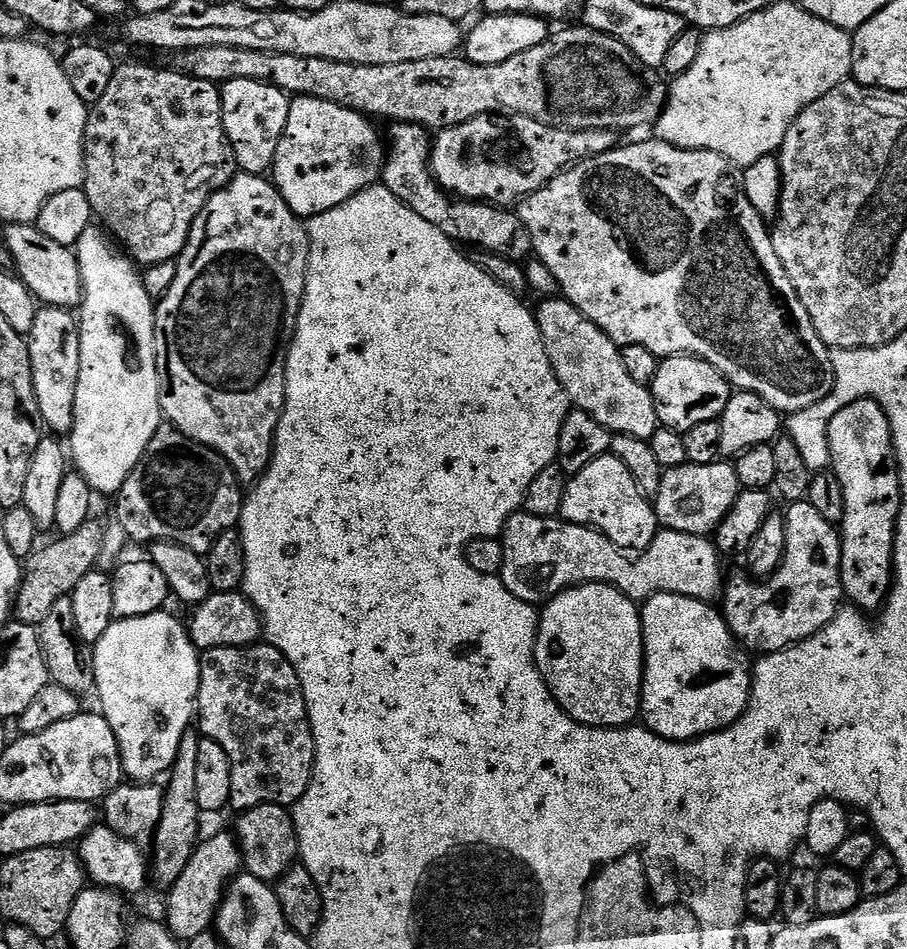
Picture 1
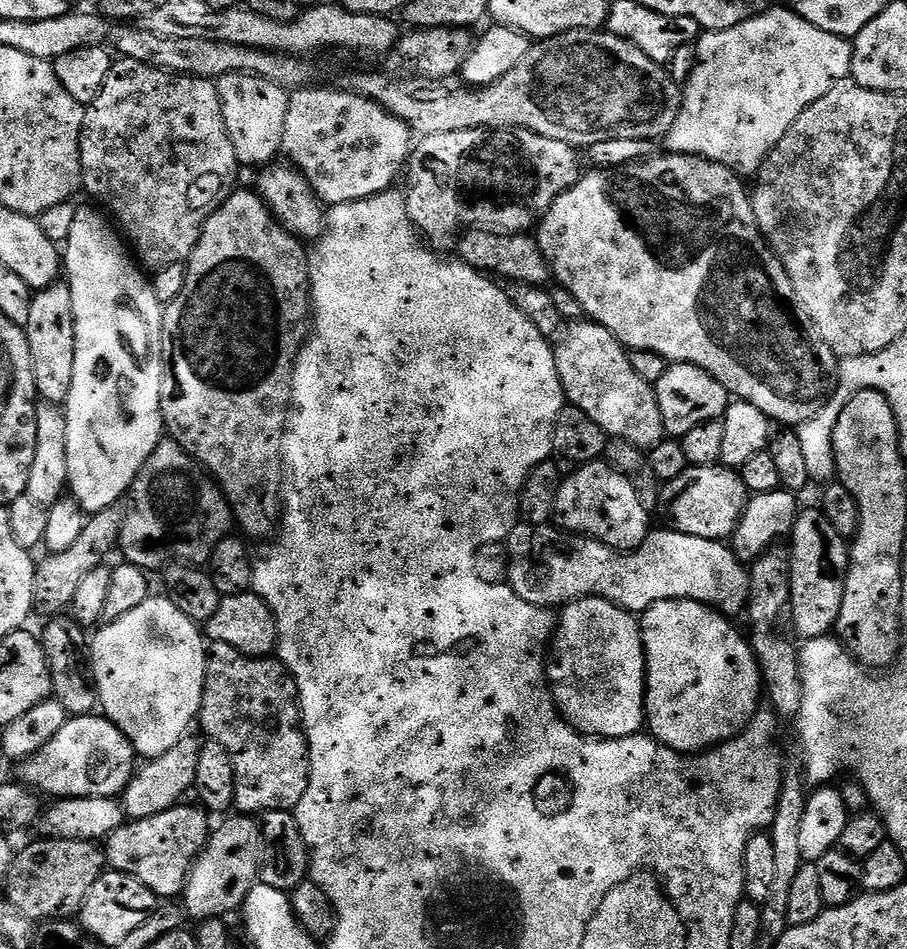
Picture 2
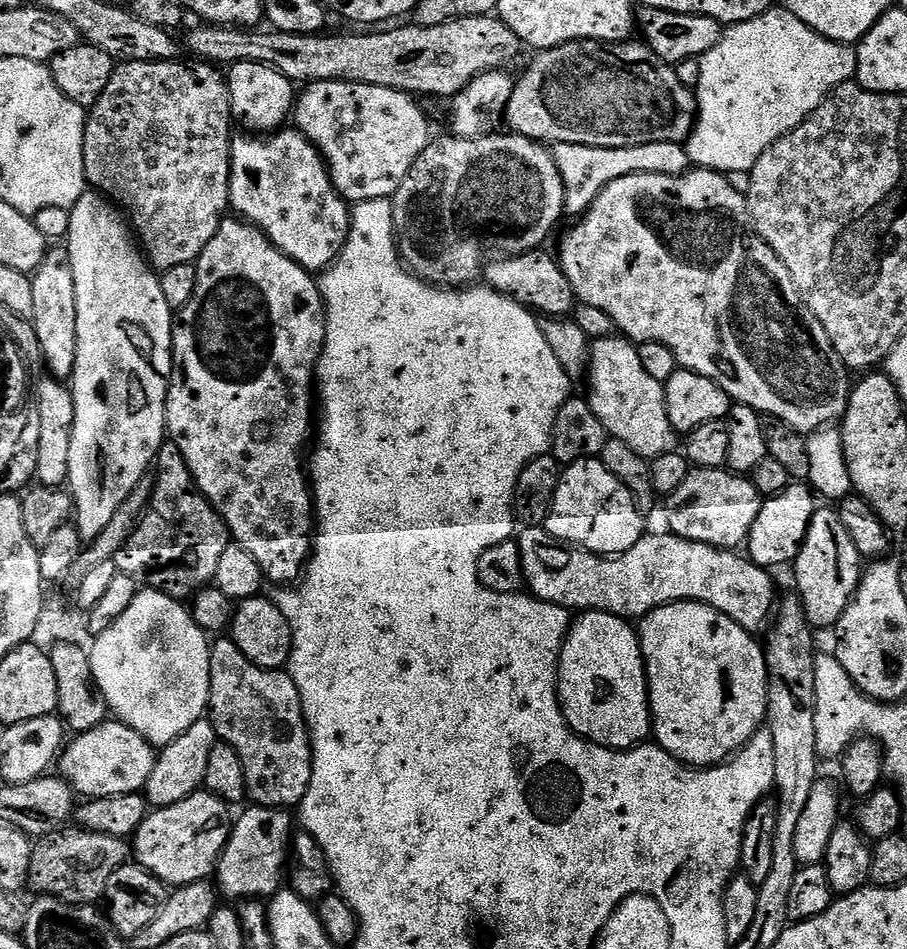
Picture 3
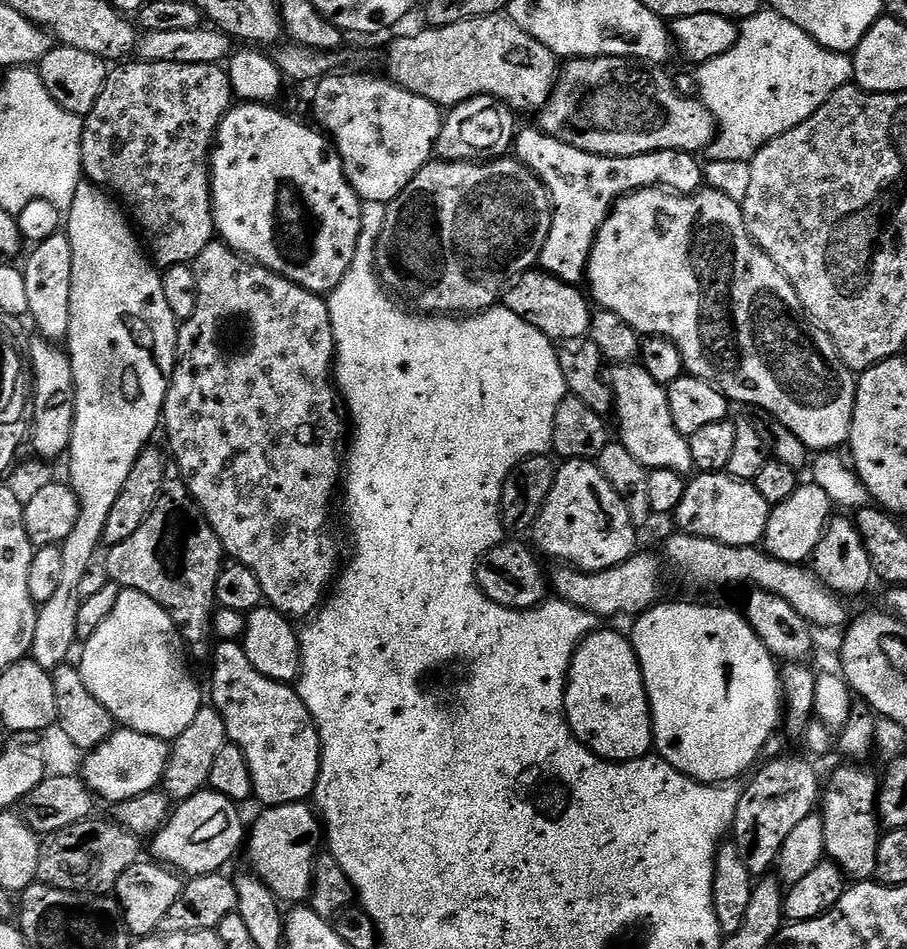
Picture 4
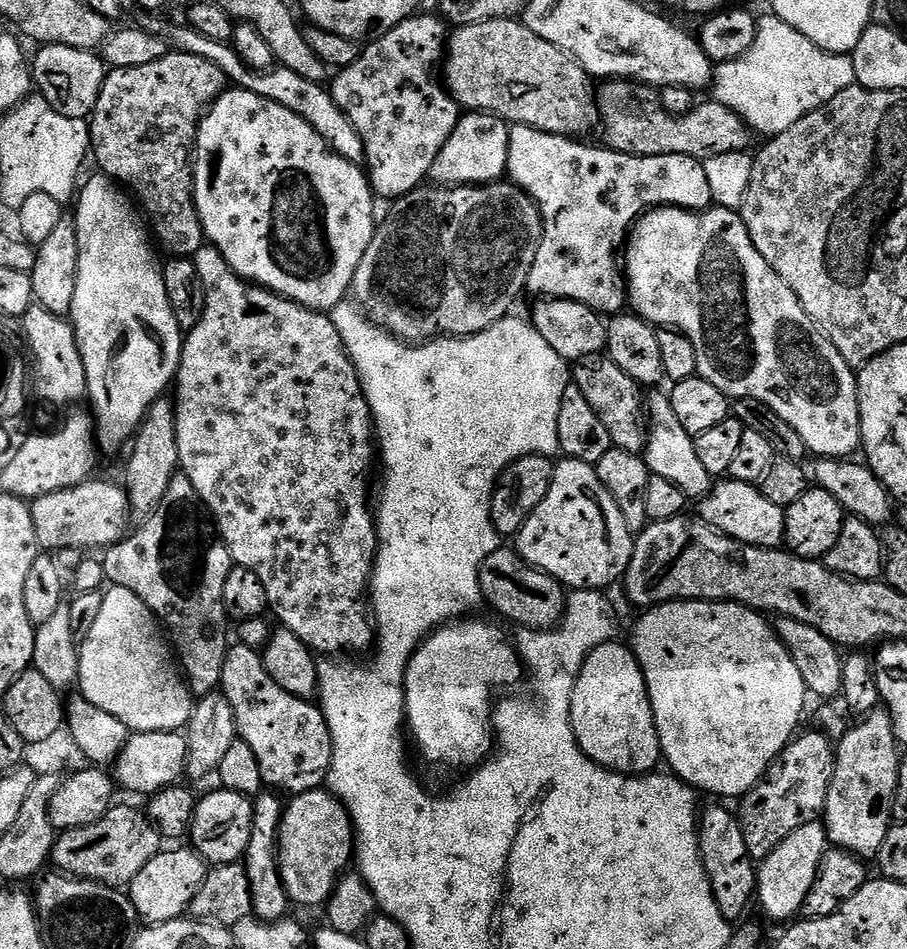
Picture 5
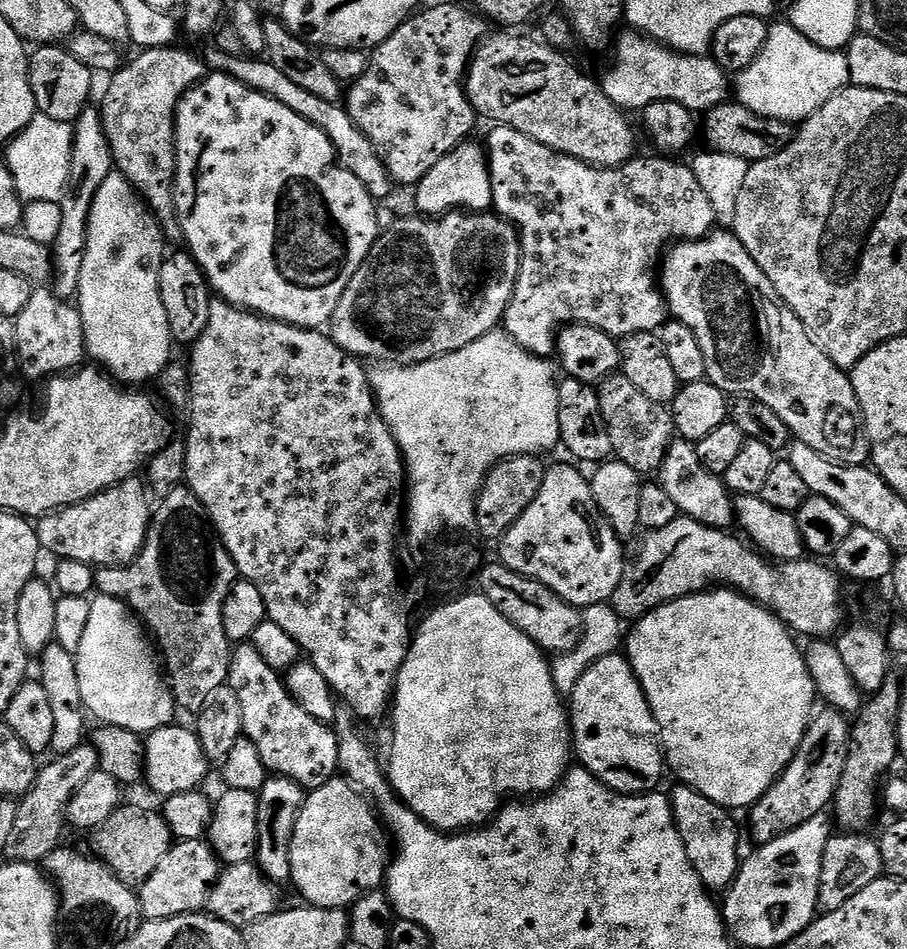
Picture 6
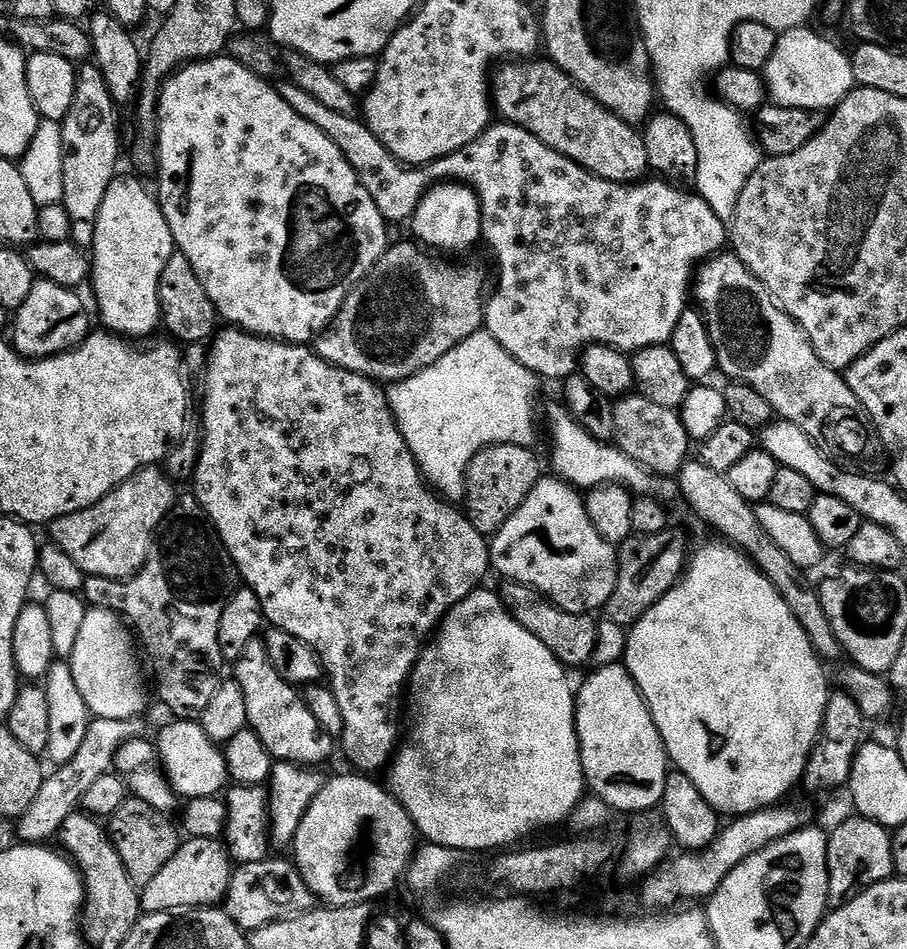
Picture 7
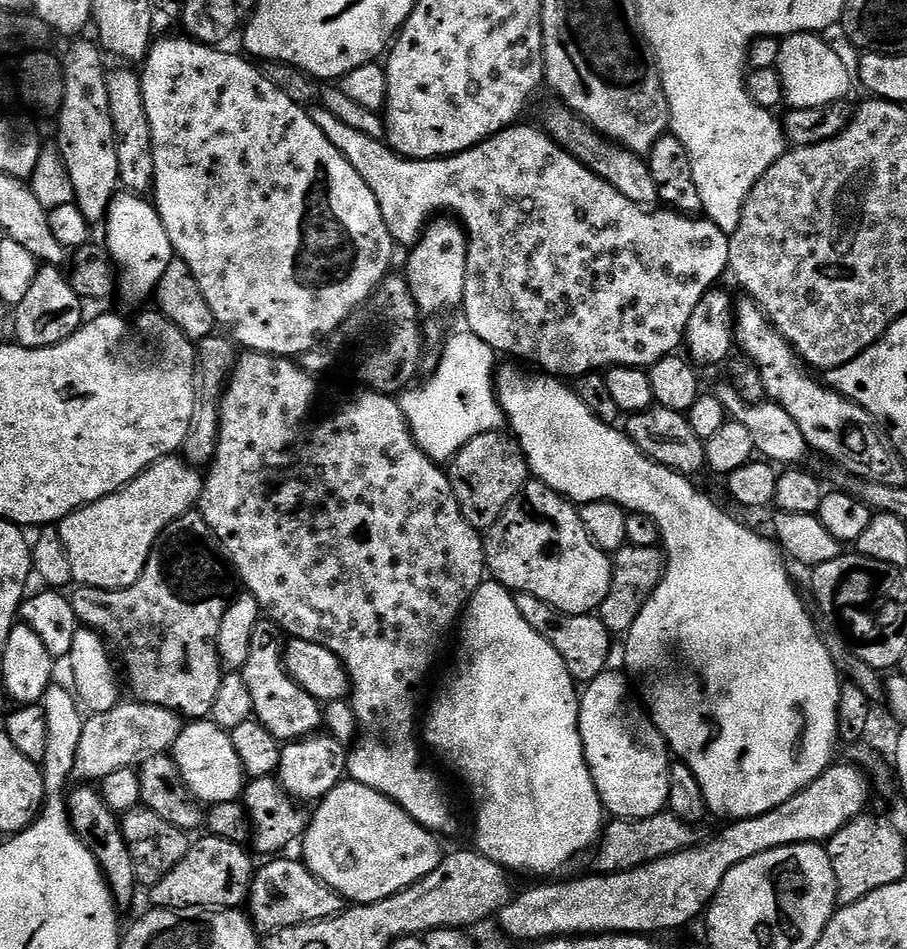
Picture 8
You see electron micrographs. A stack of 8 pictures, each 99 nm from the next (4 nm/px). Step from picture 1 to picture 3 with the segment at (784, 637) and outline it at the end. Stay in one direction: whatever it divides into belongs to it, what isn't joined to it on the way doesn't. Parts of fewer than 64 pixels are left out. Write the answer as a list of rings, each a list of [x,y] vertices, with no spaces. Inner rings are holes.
[[[817,507],[814,518],[810,518],[810,530],[806,530],[802,550],[796,555],[795,568],[795,591],[804,604],[809,624],[816,630],[835,629],[846,606],[850,606],[862,575],[862,558],[858,554],[858,546],[854,546],[846,526],[842,526],[842,518],[835,507]]]

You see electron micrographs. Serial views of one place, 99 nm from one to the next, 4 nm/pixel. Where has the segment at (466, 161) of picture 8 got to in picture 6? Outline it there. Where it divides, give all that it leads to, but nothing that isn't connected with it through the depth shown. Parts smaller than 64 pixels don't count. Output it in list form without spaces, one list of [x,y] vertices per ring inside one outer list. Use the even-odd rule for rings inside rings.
[[[213,47],[211,51],[212,53],[206,56],[206,64],[209,69],[225,72],[238,82],[266,94],[274,102],[282,102],[282,106],[290,106],[290,110],[294,110],[294,114],[298,114],[298,118],[306,118],[306,122],[318,126],[318,130],[322,130],[322,134],[326,134],[326,138],[330,138],[338,163],[346,170],[350,170],[350,174],[354,174],[354,178],[358,178],[358,182],[362,182],[362,186],[366,186],[373,201],[381,202],[380,200],[386,199],[391,194],[392,188],[394,189],[392,177],[389,176],[378,150],[374,150],[370,138],[366,138],[366,134],[362,134],[362,130],[358,130],[358,126],[350,118],[347,107],[331,104],[318,98],[315,94],[310,94],[307,90],[302,90],[302,86],[298,86],[290,77],[282,74],[282,70],[278,70],[278,66],[274,66],[267,58],[257,58],[252,54],[231,56],[217,47]],[[496,126],[493,129],[488,140],[486,139],[488,169],[492,174],[492,202],[499,215],[503,216],[505,220],[511,220],[516,225],[520,234],[520,249],[522,250],[518,282],[514,286],[514,298],[510,298],[510,306],[506,306],[506,314],[502,321],[503,331],[512,336],[520,346],[535,353],[536,356],[548,358],[557,351],[557,337],[565,324],[589,324],[617,338],[623,338],[635,332],[659,330],[664,321],[669,319],[670,313],[661,285],[659,283],[652,284],[652,268],[659,269],[661,267],[662,257],[666,252],[664,244],[671,245],[673,241],[701,240],[718,224],[714,207],[711,206],[706,191],[702,190],[702,185],[698,182],[693,169],[687,163],[686,165],[676,164],[680,162],[672,158],[665,158],[660,154],[651,154],[652,156],[646,157],[645,160],[633,158],[617,168],[595,168],[593,164],[587,164],[578,158],[556,152],[550,146],[542,146],[542,142],[534,142],[534,138],[513,128]]]

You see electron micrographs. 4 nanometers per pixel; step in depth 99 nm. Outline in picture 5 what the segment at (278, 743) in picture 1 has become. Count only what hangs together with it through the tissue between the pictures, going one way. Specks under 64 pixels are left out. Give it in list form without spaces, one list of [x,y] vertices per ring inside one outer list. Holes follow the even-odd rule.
[[[239,642],[229,647],[226,662],[222,662],[219,691],[224,693],[226,702],[230,702],[230,710],[234,710],[238,739],[254,750],[254,758],[258,758],[258,770],[262,770],[262,778],[269,789],[280,794],[288,792],[292,796],[301,796],[304,792],[325,787],[332,761],[330,726],[312,700],[303,700],[282,690],[282,686],[278,686],[278,682],[266,674],[263,655],[257,649]]]

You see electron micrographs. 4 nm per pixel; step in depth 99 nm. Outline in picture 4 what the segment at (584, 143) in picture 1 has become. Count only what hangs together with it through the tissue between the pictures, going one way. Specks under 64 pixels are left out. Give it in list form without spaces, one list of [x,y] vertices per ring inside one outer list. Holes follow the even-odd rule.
[[[433,158],[426,166],[422,166],[422,170],[418,170],[418,174],[414,174],[410,186],[406,186],[406,190],[402,190],[402,194],[398,194],[398,198],[391,200],[384,209],[384,225],[380,231],[380,238],[376,242],[376,275],[380,277],[381,284],[393,297],[399,298],[405,305],[413,304],[413,306],[408,306],[415,309],[417,313],[475,314],[484,312],[487,308],[495,308],[501,303],[504,293],[513,282],[519,280],[522,273],[531,272],[539,265],[540,255],[546,246],[546,238],[550,234],[551,225],[552,199],[548,196],[543,182],[522,161],[515,158],[493,158],[479,162]]]

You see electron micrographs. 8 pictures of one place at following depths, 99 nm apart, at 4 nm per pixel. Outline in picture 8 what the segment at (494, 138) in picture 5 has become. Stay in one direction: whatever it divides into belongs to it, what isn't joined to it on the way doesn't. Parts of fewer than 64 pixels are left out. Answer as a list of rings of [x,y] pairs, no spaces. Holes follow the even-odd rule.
[[[437,218],[409,252],[406,279],[421,317],[440,316],[455,308],[457,311],[464,303],[468,269],[468,234],[464,225],[455,218]]]

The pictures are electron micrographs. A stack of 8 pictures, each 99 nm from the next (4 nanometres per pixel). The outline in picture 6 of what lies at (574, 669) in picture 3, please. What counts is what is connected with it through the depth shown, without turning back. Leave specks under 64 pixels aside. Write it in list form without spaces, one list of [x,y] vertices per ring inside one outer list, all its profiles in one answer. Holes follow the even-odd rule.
[[[627,655],[598,658],[598,662],[590,665],[586,674],[578,678],[578,686],[574,686],[570,693],[570,727],[575,759],[592,772],[594,778],[610,786],[610,790],[627,796],[637,796],[643,792],[655,792],[661,787],[660,779],[663,778],[664,772],[666,776],[666,761],[660,743],[660,731]]]

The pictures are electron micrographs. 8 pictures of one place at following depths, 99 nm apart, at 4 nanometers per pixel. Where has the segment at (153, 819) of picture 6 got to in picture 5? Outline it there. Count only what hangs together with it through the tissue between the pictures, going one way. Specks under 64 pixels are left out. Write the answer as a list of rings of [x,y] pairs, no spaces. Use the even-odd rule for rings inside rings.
[[[117,803],[98,822],[59,833],[52,843],[50,864],[57,873],[78,880],[92,880],[107,888],[127,889],[142,866],[162,850],[162,837],[143,811]]]

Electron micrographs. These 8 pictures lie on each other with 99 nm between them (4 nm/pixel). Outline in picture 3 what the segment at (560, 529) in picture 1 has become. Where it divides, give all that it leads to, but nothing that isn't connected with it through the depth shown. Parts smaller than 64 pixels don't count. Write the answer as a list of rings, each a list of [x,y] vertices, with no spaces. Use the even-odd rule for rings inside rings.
[[[528,526],[523,531],[519,533],[518,543],[527,591],[542,602],[562,606],[573,613],[605,612],[622,616],[632,622],[647,616],[655,608],[661,608],[663,604],[691,602],[708,604],[753,634],[763,633],[766,625],[773,619],[774,605],[778,600],[776,584],[772,581],[773,573],[767,568],[759,568],[747,555],[715,548],[702,542],[683,540],[682,537],[671,534],[645,534],[630,551],[620,556],[599,556],[586,551],[585,548],[565,544],[548,533],[547,527],[544,526]]]

